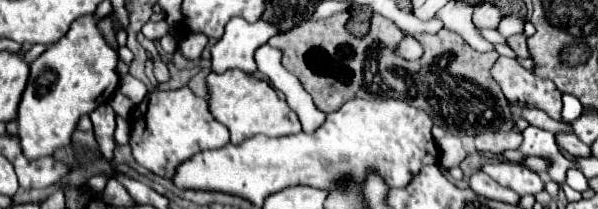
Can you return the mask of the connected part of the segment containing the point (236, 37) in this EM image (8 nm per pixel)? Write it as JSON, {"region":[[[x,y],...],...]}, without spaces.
{"region":[[[235,17],[227,23],[223,37],[211,47],[213,71],[223,73],[229,67],[237,67],[241,71],[257,71],[253,53],[257,47],[265,45],[279,29],[263,19],[255,23],[247,23],[241,17]]]}

